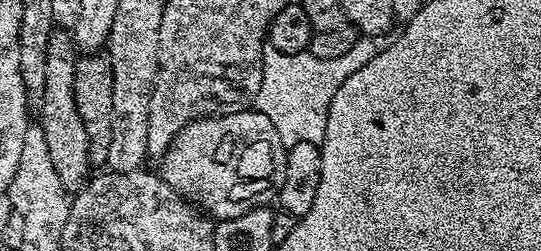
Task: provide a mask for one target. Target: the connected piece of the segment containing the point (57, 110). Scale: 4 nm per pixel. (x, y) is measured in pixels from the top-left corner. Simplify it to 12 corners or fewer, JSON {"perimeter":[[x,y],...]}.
{"perimeter":[[51,31],[37,123],[69,193],[93,171],[74,34]]}

